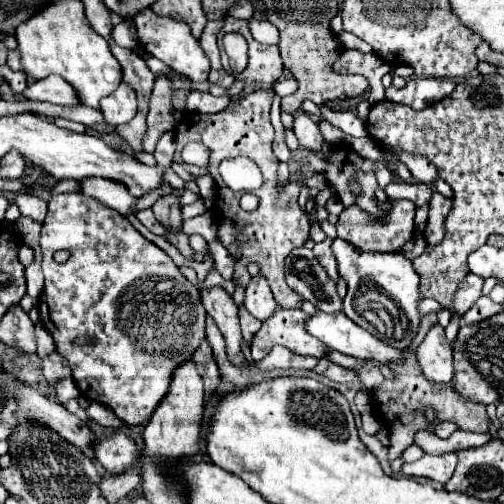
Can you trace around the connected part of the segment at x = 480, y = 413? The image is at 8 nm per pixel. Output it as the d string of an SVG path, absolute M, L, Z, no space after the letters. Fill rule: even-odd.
M405 350L403 352L403 362L399 362L399 364L388 363L388 367L395 377L391 380L385 380L377 390L371 392L371 396L373 396L375 415L380 419L383 419L384 416L385 421L391 423L389 424L389 462L399 458L401 452L413 444L413 436L415 436L417 430L421 430L421 428L433 430L435 428L435 424L427 422L421 416L421 408L425 408L425 406L435 408L439 420L457 422L461 430L487 432L489 418L487 418L485 406L477 404L477 402L467 402L467 398L459 398L459 392L451 384L435 386L433 382L427 382L427 378L423 378L419 362L415 362L415 352L413 350ZM383 409L385 409L385 412L383 412ZM391 419L398 420L391 422Z

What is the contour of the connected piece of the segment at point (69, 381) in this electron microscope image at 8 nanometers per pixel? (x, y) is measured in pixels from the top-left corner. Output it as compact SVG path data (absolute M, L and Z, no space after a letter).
M71 376L65 378L61 386L57 386L57 402L59 404L67 404L71 398L75 398L79 394L81 392L79 392L79 388L77 388L77 384L75 384L75 380Z

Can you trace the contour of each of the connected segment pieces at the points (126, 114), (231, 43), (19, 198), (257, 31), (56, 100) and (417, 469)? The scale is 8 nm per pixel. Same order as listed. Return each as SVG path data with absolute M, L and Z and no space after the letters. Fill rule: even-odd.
M123 82L113 94L101 100L101 112L109 126L129 122L137 112L137 94L131 84Z
M223 38L223 48L229 56L229 64L235 72L245 70L247 66L247 42L245 38Z
M17 194L15 204L17 204L23 216L39 222L44 221L48 211L48 203L41 198L37 198L37 196L31 196L31 194Z
M251 18L249 28L255 40L267 45L276 45L279 42L279 31L268 20L258 20Z
M47 76L43 80L37 80L29 84L23 92L27 100L45 100L61 106L73 106L79 104L75 90L59 76Z
M453 452L441 454L441 456L437 456L437 454L425 454L423 458L419 458L413 464L403 464L401 474L429 478L429 480L445 484L453 476L455 466L457 466L457 454L453 454Z

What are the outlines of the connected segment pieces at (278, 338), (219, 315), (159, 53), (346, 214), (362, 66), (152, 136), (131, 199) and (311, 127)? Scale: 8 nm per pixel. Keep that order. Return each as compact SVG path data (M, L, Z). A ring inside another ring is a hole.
M277 306L275 314L263 322L261 330L251 340L253 362L261 362L275 344L281 344L303 356L323 358L327 346L305 330L305 320L307 314L303 310L287 310Z
M221 286L201 288L199 292L201 292L201 302L203 302L207 314L217 322L219 330L225 336L227 354L229 354L231 362L235 362L239 366L248 364L241 352L241 328L239 328L237 304L233 302L233 298Z
M141 10L139 14L135 14L133 24L137 28L137 38L139 44L155 58L159 58L161 62L165 62L169 68L189 76L191 80L207 80L209 74L209 60L205 56L205 52L201 50L199 42L191 36L191 30L187 26L187 22L179 22L179 18L161 18L159 14L155 14L153 10Z
M387 200L389 208L383 214L383 220L371 218L365 210L359 206L349 206L339 214L337 220L337 236L351 242L359 250L377 250L377 252L399 252L405 242L413 238L413 218L415 218L415 204L409 200Z
M345 50L339 56L339 62L335 62L337 74L361 74L369 80L369 102L377 104L385 100L385 88L381 84L381 78L391 70L391 64L383 62L375 54L363 54L357 50Z
M157 76L155 78L155 88L153 88L153 96L151 96L151 104L149 104L149 114L147 114L147 136L143 140L143 148L153 154L155 144L159 140L159 136L167 130L175 128L175 118L173 118L173 86L171 86L171 78L167 76Z
M83 178L83 182L79 182L79 192L117 210L123 216L133 214L133 206L137 204L137 198L127 190L127 186L107 182L105 178Z
M297 112L295 114L295 122L293 122L293 132L301 144L301 148L315 152L315 150L323 150L323 136L317 128L317 124L313 122L313 118L305 112Z

